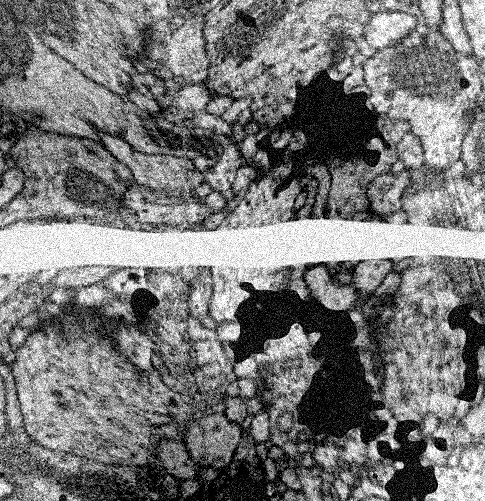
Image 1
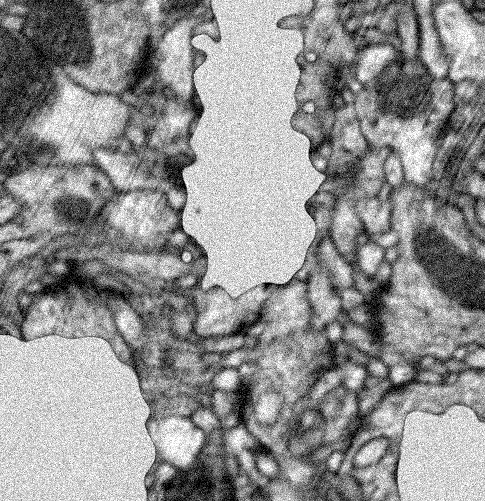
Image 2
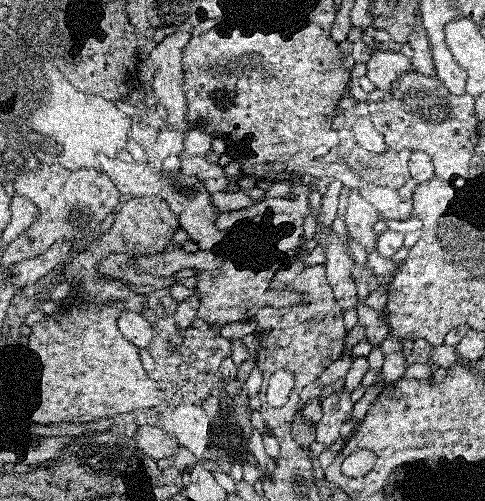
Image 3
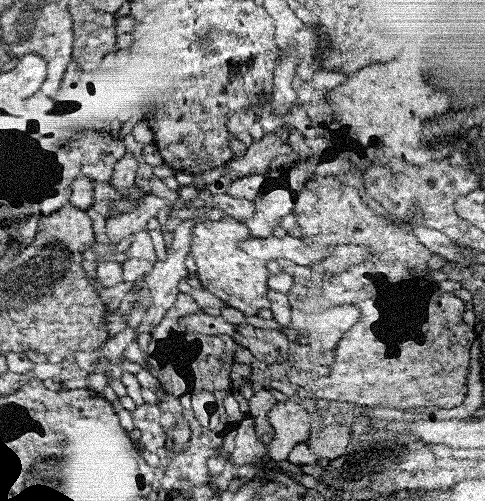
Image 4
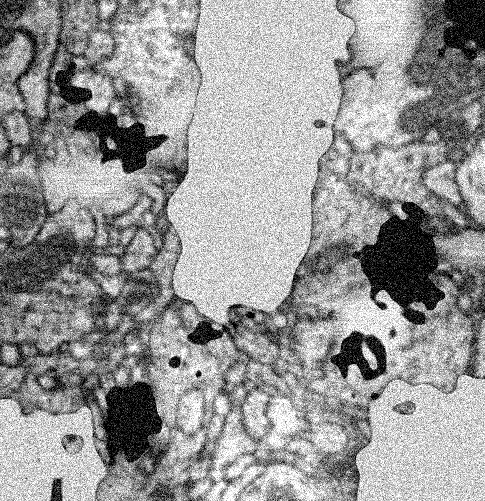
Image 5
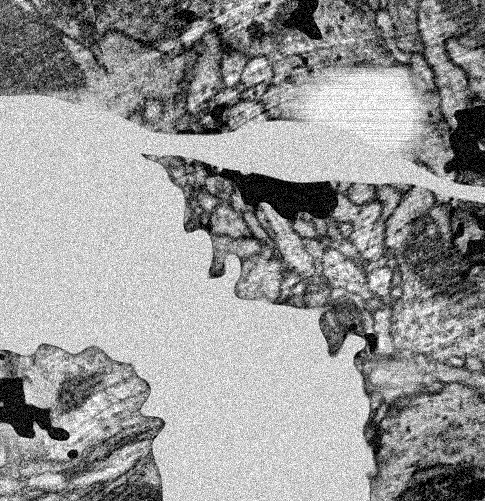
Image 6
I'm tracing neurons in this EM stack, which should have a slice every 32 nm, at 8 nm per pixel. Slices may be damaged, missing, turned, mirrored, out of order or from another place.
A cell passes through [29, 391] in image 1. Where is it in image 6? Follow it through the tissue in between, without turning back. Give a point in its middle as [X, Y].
[85, 379]

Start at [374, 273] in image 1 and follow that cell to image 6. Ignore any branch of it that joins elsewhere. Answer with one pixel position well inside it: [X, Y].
[381, 281]

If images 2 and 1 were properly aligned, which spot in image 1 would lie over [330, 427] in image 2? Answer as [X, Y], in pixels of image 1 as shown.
[340, 456]

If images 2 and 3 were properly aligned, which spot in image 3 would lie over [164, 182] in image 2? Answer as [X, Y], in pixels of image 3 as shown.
[163, 191]

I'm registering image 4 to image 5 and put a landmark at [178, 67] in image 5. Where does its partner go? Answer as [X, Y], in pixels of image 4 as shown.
[192, 70]

